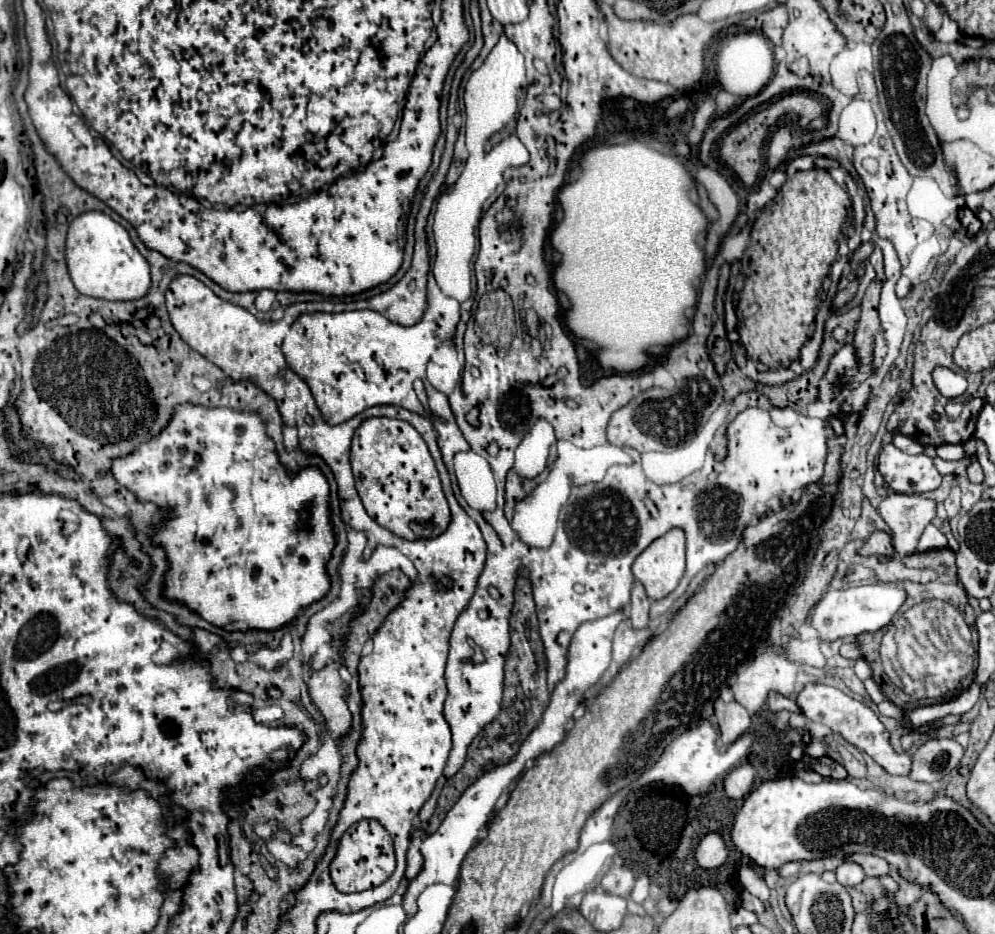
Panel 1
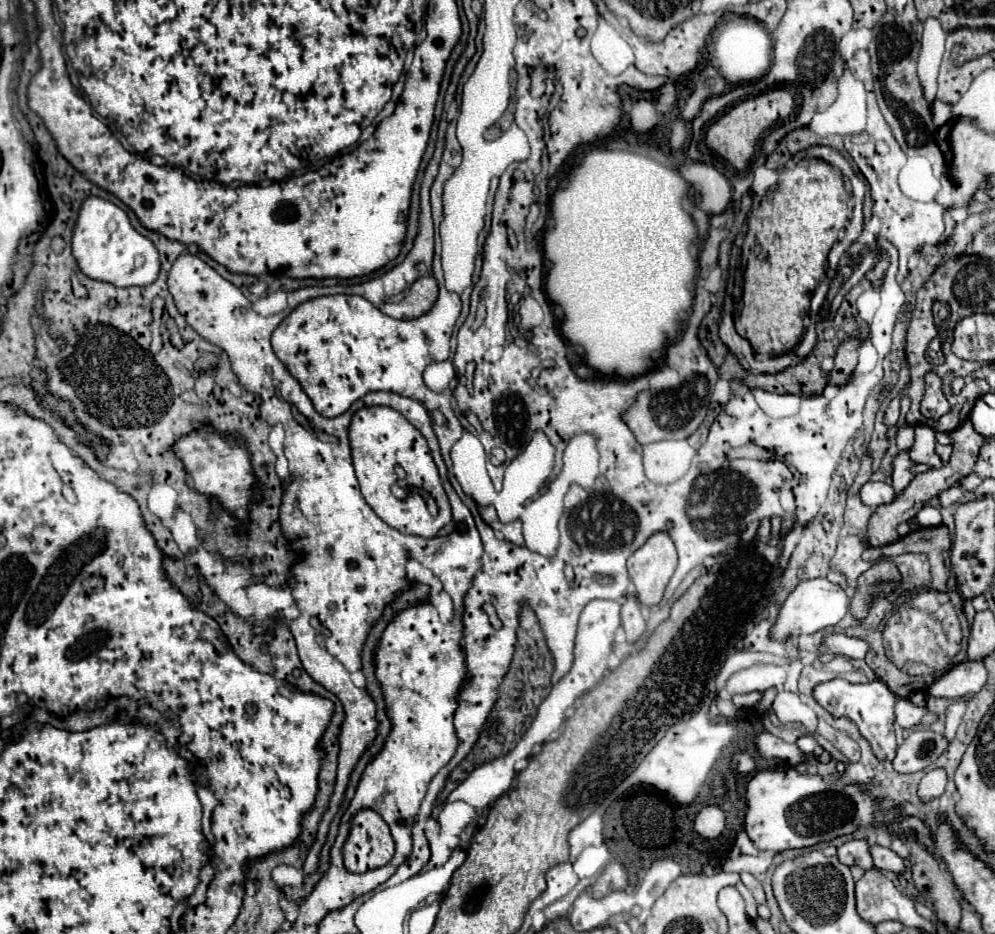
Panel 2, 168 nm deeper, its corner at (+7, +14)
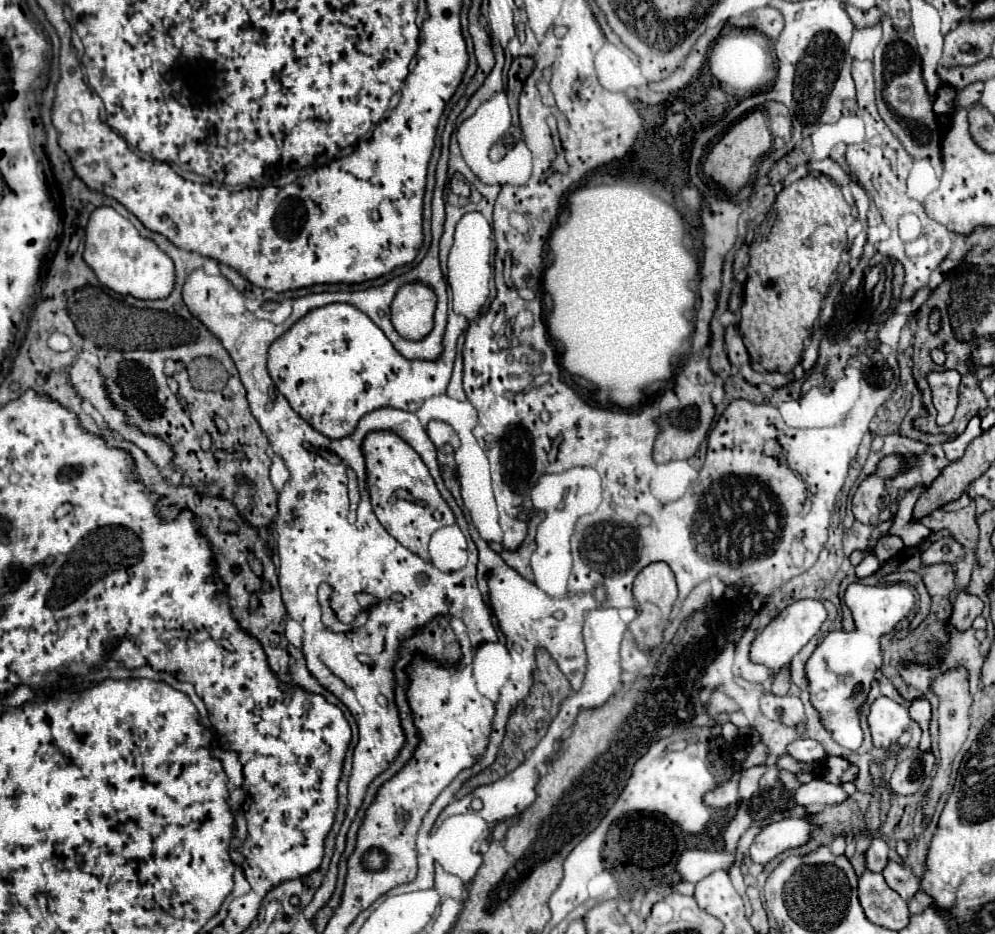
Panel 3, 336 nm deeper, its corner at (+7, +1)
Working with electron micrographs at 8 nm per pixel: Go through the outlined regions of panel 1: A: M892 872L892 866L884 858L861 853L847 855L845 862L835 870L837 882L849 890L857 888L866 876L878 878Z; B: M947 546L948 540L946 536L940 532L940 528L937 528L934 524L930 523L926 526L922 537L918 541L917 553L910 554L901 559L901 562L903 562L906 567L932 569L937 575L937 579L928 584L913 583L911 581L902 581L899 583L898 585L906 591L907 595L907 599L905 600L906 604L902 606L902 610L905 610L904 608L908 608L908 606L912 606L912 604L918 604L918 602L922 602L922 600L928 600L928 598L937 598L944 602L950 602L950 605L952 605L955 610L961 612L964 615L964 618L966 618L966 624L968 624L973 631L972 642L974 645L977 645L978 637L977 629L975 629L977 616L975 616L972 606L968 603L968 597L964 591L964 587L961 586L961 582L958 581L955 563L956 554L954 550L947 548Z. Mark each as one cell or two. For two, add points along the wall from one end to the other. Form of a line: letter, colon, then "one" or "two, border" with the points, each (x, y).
A: two, border (846, 860), (855, 861), (867, 875)
B: two, border (946, 547), (927, 549), (917, 553)

